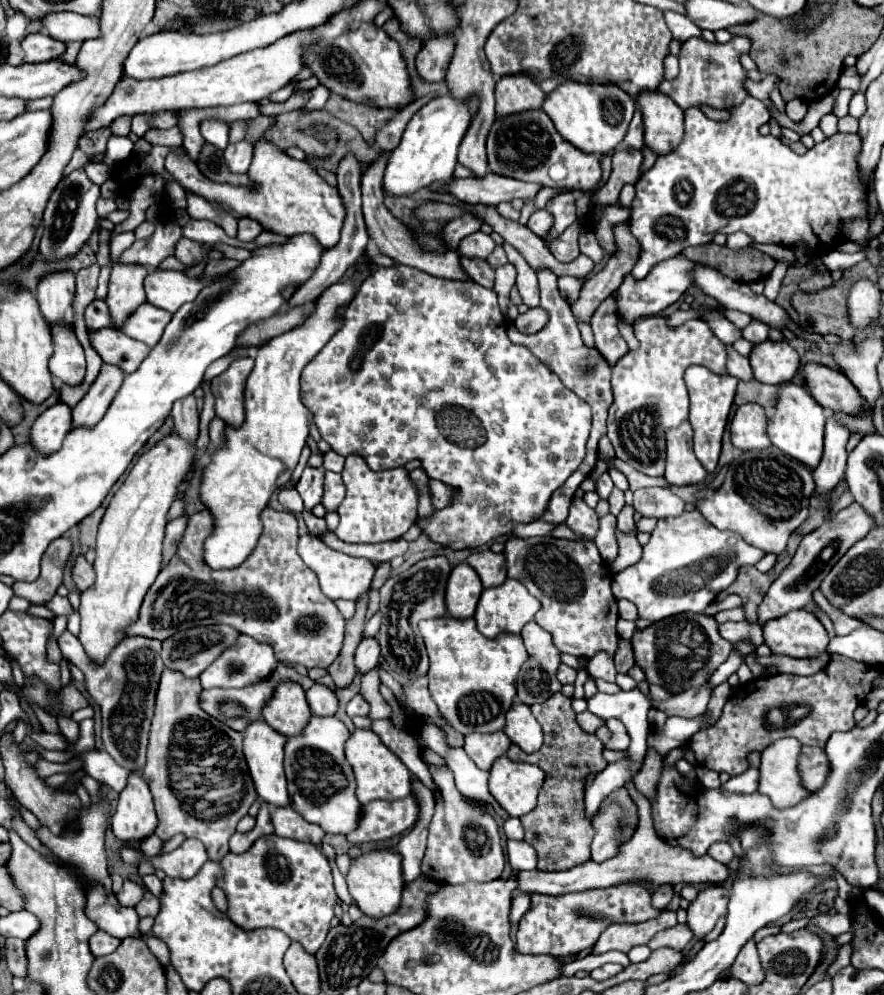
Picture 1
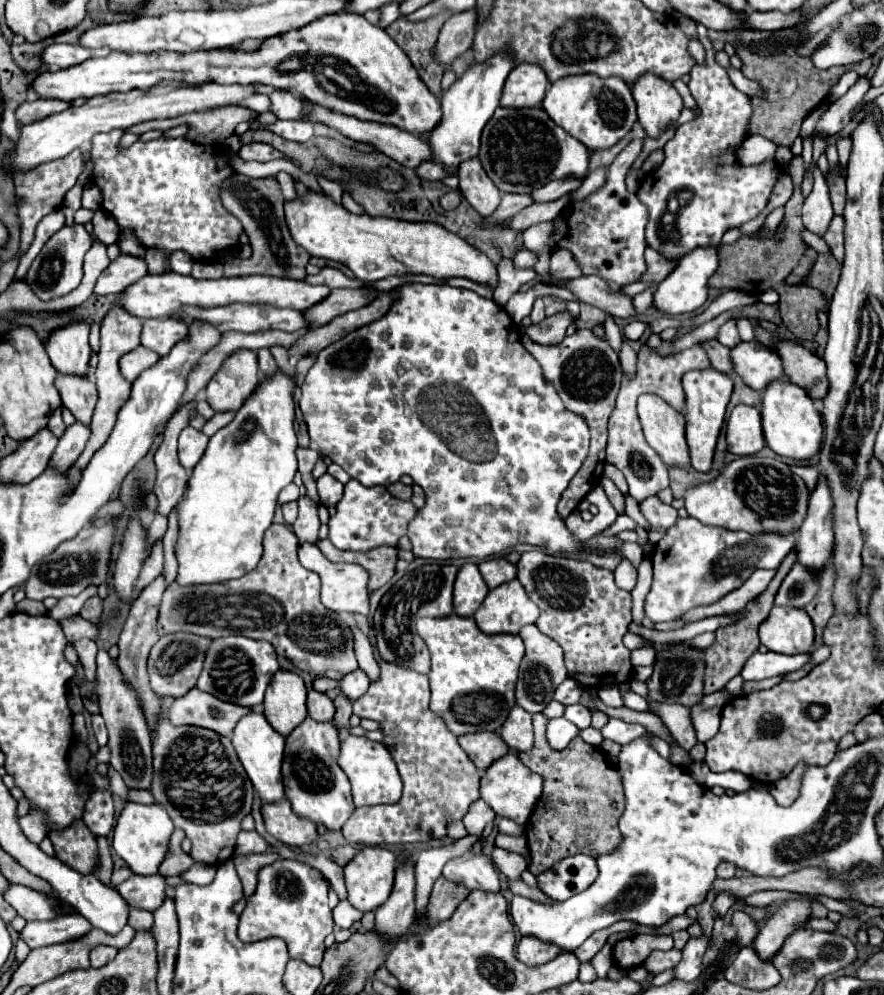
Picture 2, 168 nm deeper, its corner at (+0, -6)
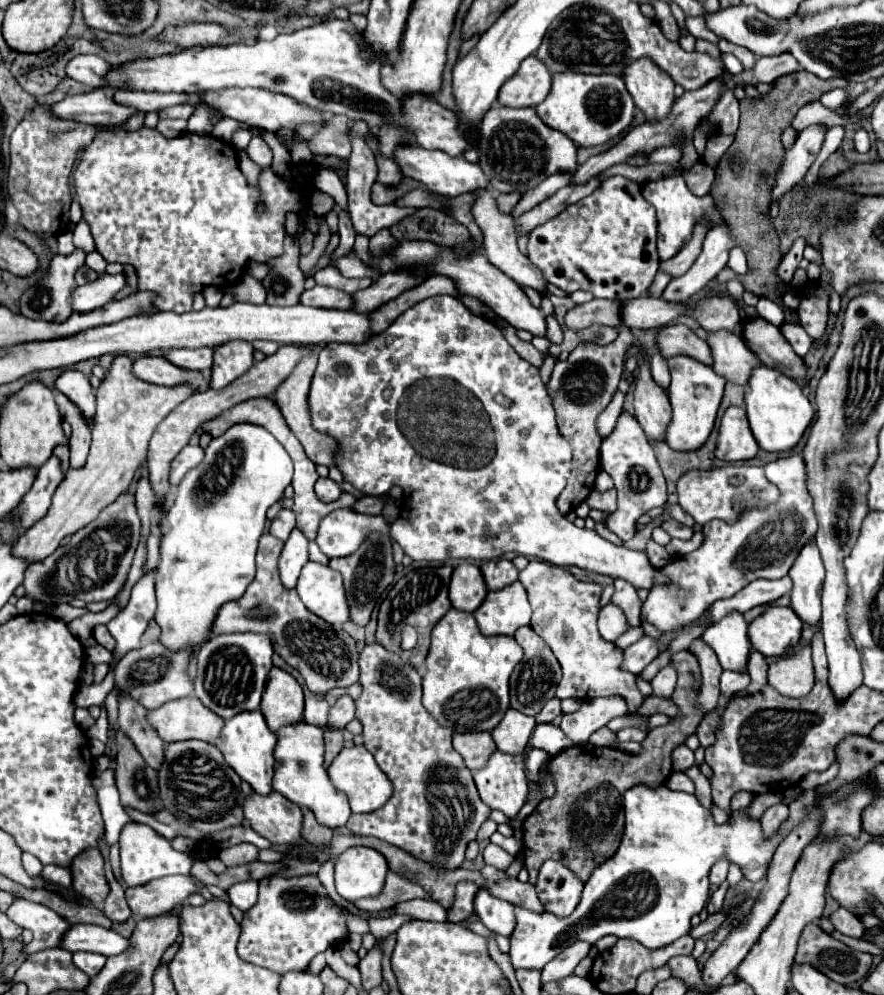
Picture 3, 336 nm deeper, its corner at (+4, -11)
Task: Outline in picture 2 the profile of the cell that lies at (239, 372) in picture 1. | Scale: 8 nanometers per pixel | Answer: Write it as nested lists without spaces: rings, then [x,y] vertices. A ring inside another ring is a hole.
[[[239,350],[239,354],[227,358],[223,370],[219,370],[219,374],[207,384],[207,402],[215,412],[237,412],[257,382],[257,354],[251,350]]]

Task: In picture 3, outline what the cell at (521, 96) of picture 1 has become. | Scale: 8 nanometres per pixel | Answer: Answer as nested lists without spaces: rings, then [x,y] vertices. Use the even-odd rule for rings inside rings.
[[[531,55],[521,63],[517,73],[503,83],[499,103],[507,107],[535,107],[549,95],[549,89],[549,69],[535,55]]]

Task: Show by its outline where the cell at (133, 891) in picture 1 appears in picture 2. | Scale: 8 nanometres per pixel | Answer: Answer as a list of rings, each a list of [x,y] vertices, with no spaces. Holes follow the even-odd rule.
[[[133,874],[117,890],[129,906],[153,912],[161,906],[165,898],[165,878],[161,874],[155,874],[155,876]]]

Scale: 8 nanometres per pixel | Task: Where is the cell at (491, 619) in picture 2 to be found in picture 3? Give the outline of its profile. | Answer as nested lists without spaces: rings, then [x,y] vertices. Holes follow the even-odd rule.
[[[519,581],[505,589],[489,591],[473,615],[483,635],[513,635],[519,627],[529,625],[531,621],[527,591]]]

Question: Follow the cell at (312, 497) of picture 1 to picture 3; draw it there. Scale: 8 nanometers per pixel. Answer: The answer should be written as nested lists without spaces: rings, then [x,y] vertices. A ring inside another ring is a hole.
[[[293,529],[291,537],[285,541],[285,547],[279,557],[279,575],[285,589],[293,589],[297,585],[301,569],[309,561],[307,545],[309,541],[299,529]]]

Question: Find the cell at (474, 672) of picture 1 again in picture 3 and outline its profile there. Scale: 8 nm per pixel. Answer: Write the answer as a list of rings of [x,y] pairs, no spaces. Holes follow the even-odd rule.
[[[449,609],[447,615],[431,631],[431,647],[423,671],[423,707],[447,729],[459,733],[493,731],[509,709],[509,675],[523,657],[523,649],[513,637],[481,635],[477,621],[471,613]]]

